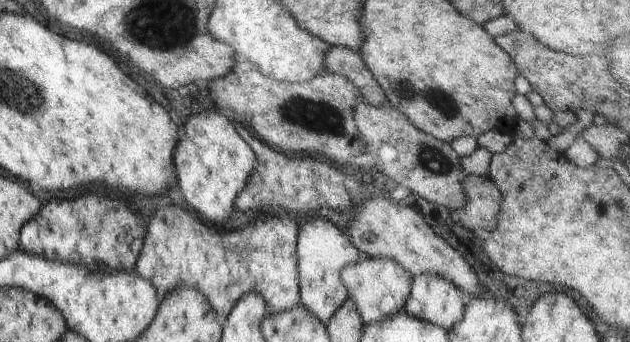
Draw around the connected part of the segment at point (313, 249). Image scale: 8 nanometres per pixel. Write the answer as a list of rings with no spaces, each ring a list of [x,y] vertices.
[[[321,215],[310,216],[299,224],[297,233],[297,271],[300,305],[313,313],[323,323],[333,317],[333,313],[347,301],[347,287],[341,281],[341,269],[345,265],[355,265],[359,259],[359,249],[351,243],[343,231],[329,219]]]

